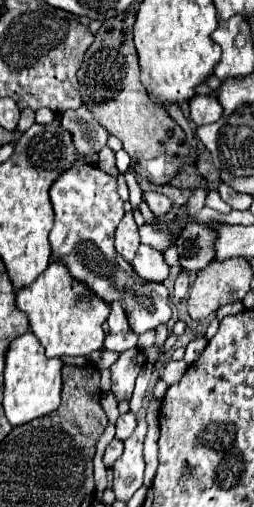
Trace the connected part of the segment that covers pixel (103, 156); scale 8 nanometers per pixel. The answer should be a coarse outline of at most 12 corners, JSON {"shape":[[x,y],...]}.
{"shape":[[105,146],[98,154],[97,166],[117,177],[115,152]]}

